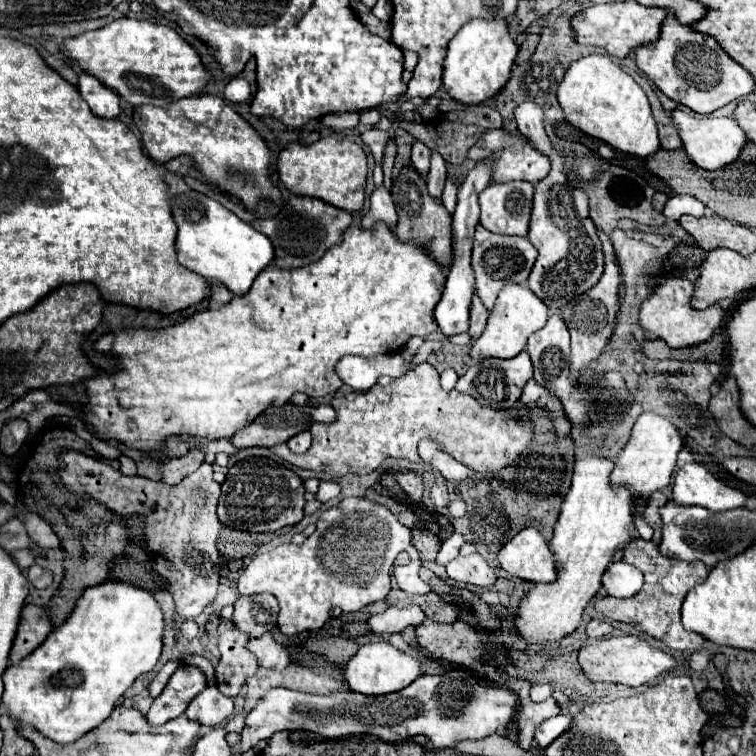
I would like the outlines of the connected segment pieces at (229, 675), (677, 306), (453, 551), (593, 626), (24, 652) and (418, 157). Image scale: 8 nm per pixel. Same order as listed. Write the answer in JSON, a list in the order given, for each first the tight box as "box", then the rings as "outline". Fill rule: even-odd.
[{"box":[215,627,259,697],"outline":[[[235,627],[219,637],[221,661],[215,669],[215,677],[219,691],[227,697],[235,697],[241,691],[245,679],[255,675],[259,669],[257,659],[245,649],[247,641],[249,635]]]},{"box":[639,279,723,349],"outline":[[[667,279],[665,283],[661,283],[639,307],[639,325],[653,333],[655,337],[663,339],[669,347],[677,349],[677,347],[691,347],[691,345],[699,345],[703,341],[707,341],[715,329],[721,325],[723,321],[723,309],[713,305],[709,309],[697,311],[689,307],[693,295],[693,283],[687,279]]]},{"box":[435,533,465,565],"outline":[[[459,533],[449,535],[449,537],[443,541],[443,545],[441,545],[439,553],[437,553],[435,563],[439,563],[439,565],[447,565],[451,559],[455,559],[455,557],[459,555],[459,547],[461,547],[463,543],[465,543],[463,535],[459,535]]]},{"box":[585,619,613,639],"outline":[[[599,619],[589,621],[589,623],[587,623],[587,629],[585,629],[587,637],[591,637],[591,639],[607,637],[607,635],[611,635],[611,631],[613,631],[613,625],[607,623],[607,621],[599,621]]]},{"box":[9,605,51,663],"outline":[[[25,605],[19,617],[19,629],[13,639],[13,647],[9,653],[11,663],[19,663],[23,657],[27,657],[31,651],[35,651],[51,633],[49,615],[43,607],[37,605]]]},{"box":[411,141,431,175],"outline":[[[415,141],[411,161],[413,161],[413,167],[417,171],[421,171],[421,175],[429,173],[429,159],[431,159],[431,149],[425,147],[425,145],[421,145],[421,141]]]}]

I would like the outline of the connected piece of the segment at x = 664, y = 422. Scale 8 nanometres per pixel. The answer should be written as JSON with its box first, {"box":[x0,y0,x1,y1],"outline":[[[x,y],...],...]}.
{"box":[611,413,683,497],"outline":[[[643,413],[633,425],[627,445],[615,457],[615,467],[611,473],[613,487],[629,487],[633,497],[639,495],[649,497],[651,493],[661,491],[671,481],[671,473],[681,447],[683,447],[681,433],[667,417],[655,413]]]}

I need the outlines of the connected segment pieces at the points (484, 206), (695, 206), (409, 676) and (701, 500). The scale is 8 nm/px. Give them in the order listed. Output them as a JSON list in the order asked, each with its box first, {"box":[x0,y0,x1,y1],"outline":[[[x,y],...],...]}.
[{"box":[479,181,533,237],"outline":[[[527,181],[491,183],[481,191],[479,205],[479,223],[487,231],[525,237],[533,205],[533,185]]]},{"box":[663,195,705,219],"outline":[[[673,195],[663,209],[663,215],[667,219],[679,219],[681,215],[693,215],[693,217],[703,217],[705,215],[705,205],[697,201],[693,195]]]},{"box":[343,641,421,695],"outline":[[[379,641],[379,643],[367,643],[367,645],[359,647],[359,651],[345,665],[343,677],[349,685],[349,689],[355,693],[387,695],[387,693],[401,691],[403,687],[411,685],[411,681],[421,677],[421,665],[419,665],[419,661],[401,653],[399,649],[395,649],[387,641]]]},{"box":[673,463,745,511],"outline":[[[689,463],[677,471],[673,499],[679,505],[701,505],[709,511],[727,511],[745,503],[739,489],[725,485],[699,463]]]}]

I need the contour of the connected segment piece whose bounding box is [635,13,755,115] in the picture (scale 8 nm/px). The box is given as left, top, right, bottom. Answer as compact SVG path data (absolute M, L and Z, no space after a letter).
M667 13L661 25L657 41L635 49L635 63L669 99L689 107L695 113L707 115L755 91L753 77L725 51L721 51L715 39L697 33L689 25L681 25L673 13Z

